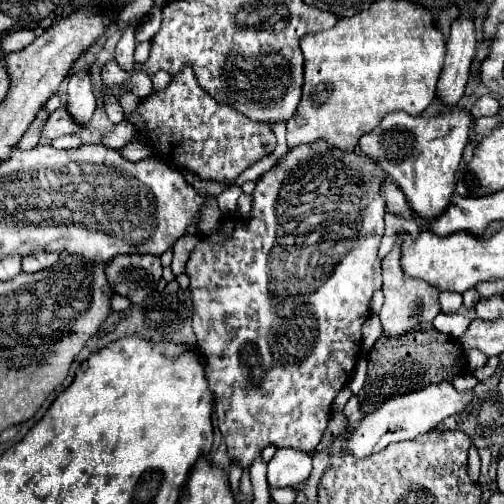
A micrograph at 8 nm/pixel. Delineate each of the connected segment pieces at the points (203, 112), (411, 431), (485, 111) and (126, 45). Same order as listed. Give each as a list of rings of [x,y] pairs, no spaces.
[[[186,66],[184,72],[172,78],[172,84],[166,88],[166,92],[154,92],[146,100],[142,100],[142,104],[138,106],[136,120],[138,130],[148,136],[160,160],[172,164],[174,168],[186,168],[204,180],[234,180],[242,170],[246,170],[250,164],[254,164],[276,148],[274,132],[266,122],[252,122],[234,108],[216,104],[216,100],[198,86],[190,66]]]
[[[450,382],[430,384],[430,386],[422,388],[422,390],[416,390],[416,392],[410,392],[410,394],[402,394],[402,396],[394,396],[394,398],[386,400],[372,414],[366,414],[350,430],[346,442],[342,444],[342,452],[344,454],[352,454],[354,458],[364,458],[364,456],[370,456],[370,454],[376,454],[376,452],[384,450],[392,442],[412,440],[412,438],[416,438],[420,434],[430,432],[444,418],[464,410],[468,406],[470,398],[472,398],[472,392],[458,392],[458,390],[454,390],[454,386]]]
[[[482,96],[482,98],[478,98],[478,100],[474,102],[472,110],[470,110],[470,114],[472,114],[474,118],[494,116],[496,112],[500,112],[500,104],[498,104],[498,100],[492,98],[492,96]]]
[[[128,26],[116,46],[116,62],[124,70],[132,70],[132,66],[134,66],[134,46],[136,46],[134,30],[136,30],[136,26]]]

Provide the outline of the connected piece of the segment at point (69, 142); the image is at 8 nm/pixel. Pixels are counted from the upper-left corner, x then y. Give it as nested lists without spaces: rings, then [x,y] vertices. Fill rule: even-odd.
[[[60,136],[60,138],[56,138],[54,142],[52,142],[52,146],[54,148],[78,148],[78,146],[82,146],[84,142],[78,138],[78,136]]]

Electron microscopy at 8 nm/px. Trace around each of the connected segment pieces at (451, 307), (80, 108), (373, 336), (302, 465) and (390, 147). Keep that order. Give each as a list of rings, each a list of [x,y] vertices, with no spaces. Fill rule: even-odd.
[[[441,291],[439,296],[441,311],[443,313],[456,312],[463,303],[462,295],[451,291]]]
[[[82,68],[70,76],[66,94],[68,94],[66,102],[72,118],[80,124],[88,124],[94,114],[94,96],[92,96],[88,68]]]
[[[370,316],[370,318],[364,322],[364,332],[362,332],[362,352],[368,352],[380,336],[382,336],[382,324],[380,324],[380,318],[378,318],[378,316]]]
[[[278,448],[268,462],[268,484],[284,488],[306,480],[312,470],[312,458],[308,453],[292,448]]]
[[[452,108],[450,114],[438,114],[434,118],[410,116],[406,112],[390,112],[380,124],[360,138],[360,150],[378,158],[384,172],[398,182],[412,212],[424,220],[424,224],[436,220],[452,198],[454,176],[462,160],[462,150],[468,142],[472,116],[464,110]]]

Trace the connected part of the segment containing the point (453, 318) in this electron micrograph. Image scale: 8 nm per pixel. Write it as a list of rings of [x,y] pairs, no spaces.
[[[438,314],[436,320],[434,320],[434,328],[442,334],[448,334],[452,338],[460,338],[466,330],[468,330],[468,324],[472,320],[468,316],[462,316],[462,314]]]

